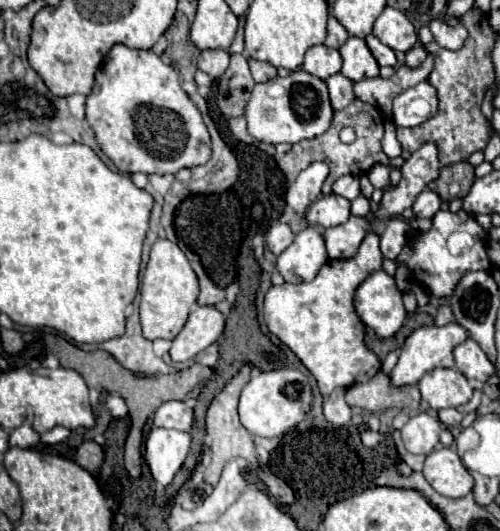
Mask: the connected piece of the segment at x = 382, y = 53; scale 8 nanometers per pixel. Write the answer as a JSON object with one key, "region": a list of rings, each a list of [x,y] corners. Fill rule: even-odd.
{"region":[[[374,34],[366,36],[366,44],[368,44],[368,48],[370,48],[372,56],[376,58],[376,62],[378,62],[380,66],[396,66],[394,50],[392,50],[392,48],[388,48],[388,46],[384,46],[384,44],[374,36]]]}

